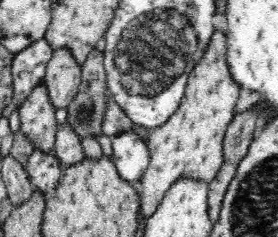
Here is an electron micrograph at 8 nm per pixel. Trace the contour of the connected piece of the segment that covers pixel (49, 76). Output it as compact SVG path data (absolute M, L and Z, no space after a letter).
M67 48L54 50L50 62L46 64L43 84L55 110L66 108L74 100L81 85L81 65Z

